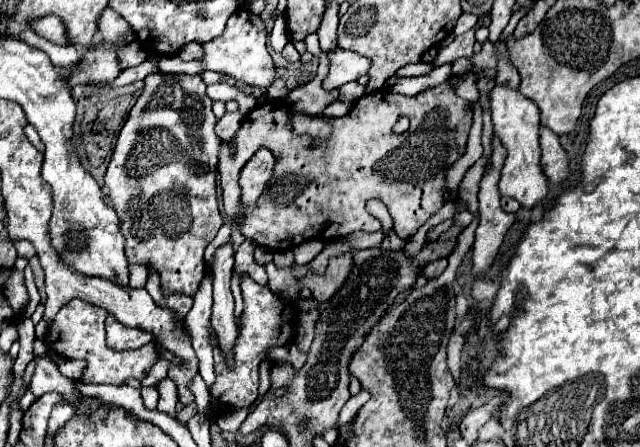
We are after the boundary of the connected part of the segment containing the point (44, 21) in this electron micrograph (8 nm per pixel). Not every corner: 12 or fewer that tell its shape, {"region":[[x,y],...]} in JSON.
{"region":[[58,16],[32,20],[38,36],[68,44],[64,22]]}

